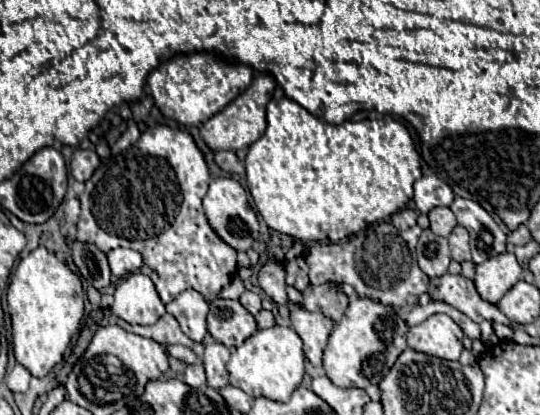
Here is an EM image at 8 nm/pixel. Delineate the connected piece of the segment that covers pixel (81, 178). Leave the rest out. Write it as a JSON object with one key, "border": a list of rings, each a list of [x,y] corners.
{"border":[[[77,148],[71,158],[71,174],[77,182],[87,182],[99,166],[99,156],[95,150]]]}

